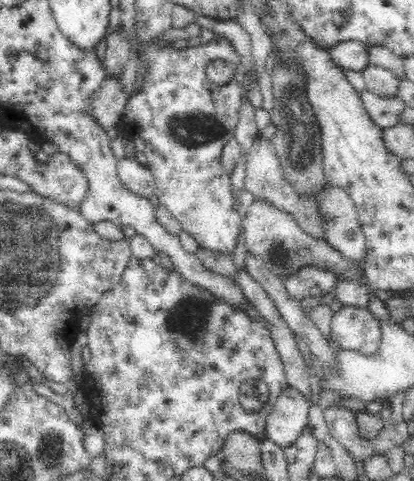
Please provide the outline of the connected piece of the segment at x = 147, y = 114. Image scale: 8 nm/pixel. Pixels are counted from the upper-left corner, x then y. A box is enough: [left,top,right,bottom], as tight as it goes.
[119,36,244,259]

